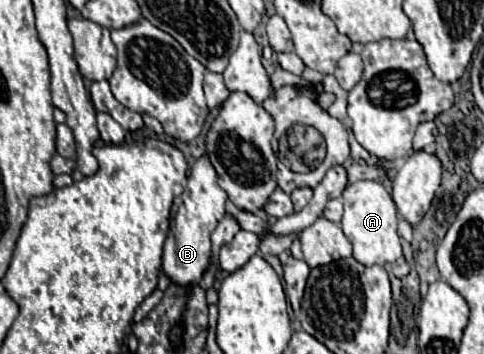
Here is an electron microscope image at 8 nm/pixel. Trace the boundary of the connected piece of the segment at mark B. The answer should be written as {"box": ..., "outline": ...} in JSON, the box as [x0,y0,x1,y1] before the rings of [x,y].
{"box":[163,154,227,286],"outline":[[[205,154],[197,158],[195,164],[191,166],[189,180],[187,180],[183,194],[177,196],[171,206],[171,218],[169,218],[171,232],[169,232],[165,252],[163,252],[163,272],[175,284],[181,284],[181,286],[197,284],[205,268],[209,268],[209,258],[211,258],[209,236],[215,230],[217,222],[225,216],[225,202],[227,202],[227,194],[217,184],[217,174],[209,162],[209,156]]]}

